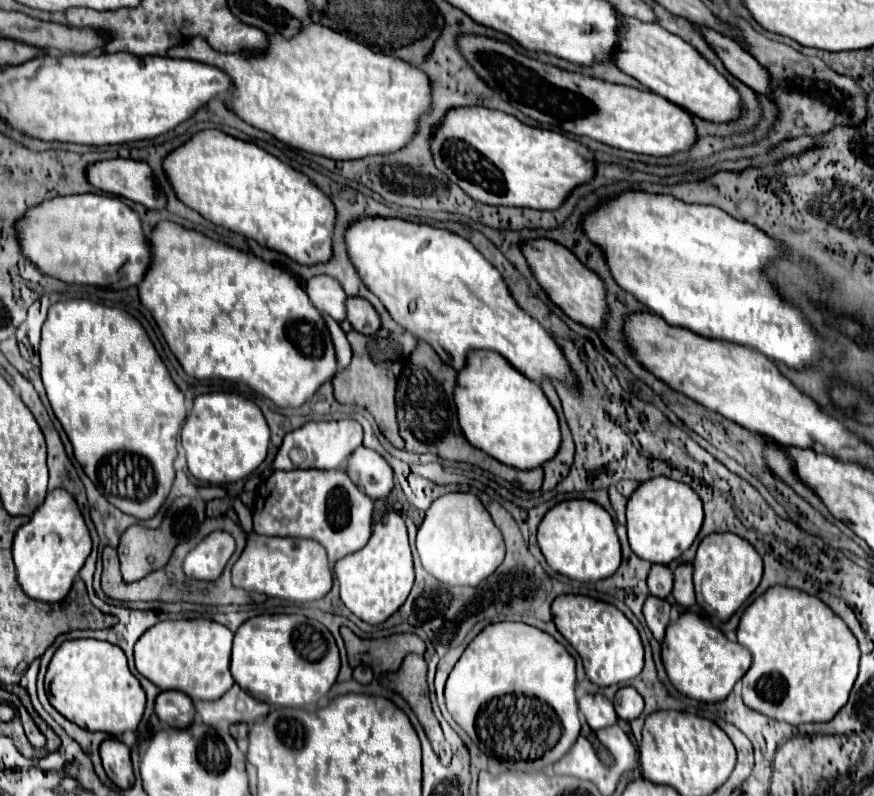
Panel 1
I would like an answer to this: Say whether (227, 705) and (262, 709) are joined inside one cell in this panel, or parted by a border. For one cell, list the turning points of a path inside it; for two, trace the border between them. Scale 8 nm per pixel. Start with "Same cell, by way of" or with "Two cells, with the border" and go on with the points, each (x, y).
Same cell, by way of (231, 713)

